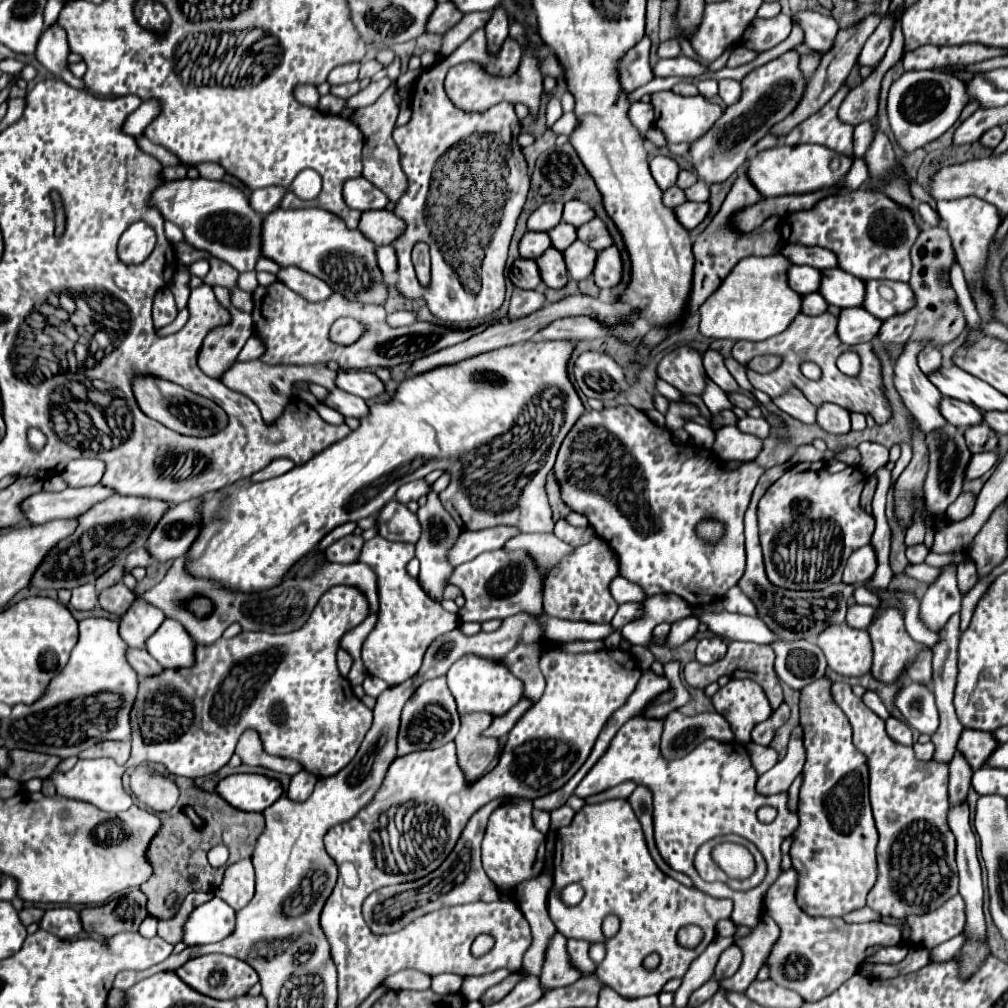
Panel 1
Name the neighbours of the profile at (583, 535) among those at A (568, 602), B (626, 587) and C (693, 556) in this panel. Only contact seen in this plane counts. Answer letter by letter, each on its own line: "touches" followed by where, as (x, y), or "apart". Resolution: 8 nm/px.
A: touches (585, 543)
B: apart
C: touches (593, 530)

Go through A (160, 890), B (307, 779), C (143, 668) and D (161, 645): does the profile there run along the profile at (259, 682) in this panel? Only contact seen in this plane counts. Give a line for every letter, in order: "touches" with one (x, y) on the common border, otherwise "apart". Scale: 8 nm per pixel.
A: touches (181, 776)
B: touches (311, 773)
C: touches (153, 676)
D: touches (186, 667)

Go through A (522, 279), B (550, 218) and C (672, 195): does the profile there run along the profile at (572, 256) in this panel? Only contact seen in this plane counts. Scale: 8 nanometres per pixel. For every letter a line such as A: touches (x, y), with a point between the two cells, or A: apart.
A: apart
B: apart
C: apart

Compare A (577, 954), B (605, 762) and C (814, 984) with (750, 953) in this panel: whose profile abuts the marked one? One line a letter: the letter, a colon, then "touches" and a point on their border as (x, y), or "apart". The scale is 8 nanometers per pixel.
A: apart
B: touches (760, 922)
C: touches (779, 934)

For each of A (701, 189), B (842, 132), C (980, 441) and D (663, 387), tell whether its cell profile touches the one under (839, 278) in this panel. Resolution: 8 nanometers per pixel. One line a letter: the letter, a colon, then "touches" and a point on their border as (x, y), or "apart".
A: apart
B: apart
C: apart
D: apart

